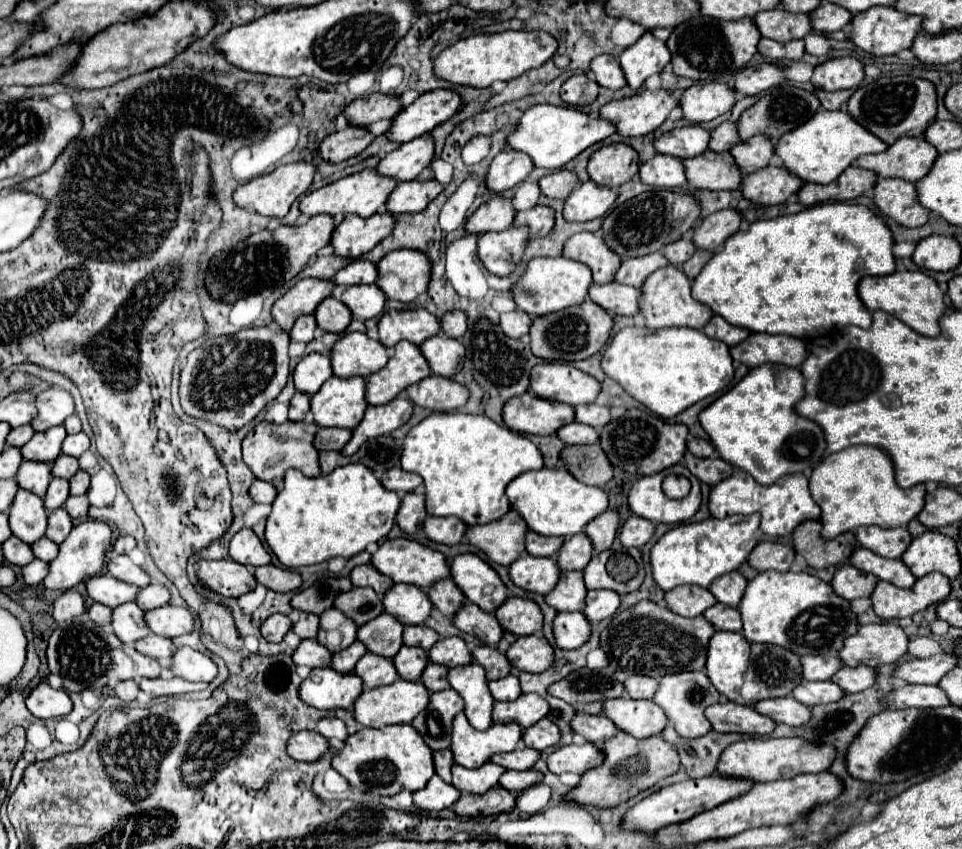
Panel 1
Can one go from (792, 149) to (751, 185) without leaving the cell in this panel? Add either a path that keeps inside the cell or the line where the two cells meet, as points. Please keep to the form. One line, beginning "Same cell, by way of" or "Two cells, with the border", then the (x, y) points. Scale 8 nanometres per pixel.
Two cells, with the border (782, 167), (788, 169), (789, 173), (792, 173), (795, 177), (799, 177), (799, 179), (802, 179), (804, 183)

